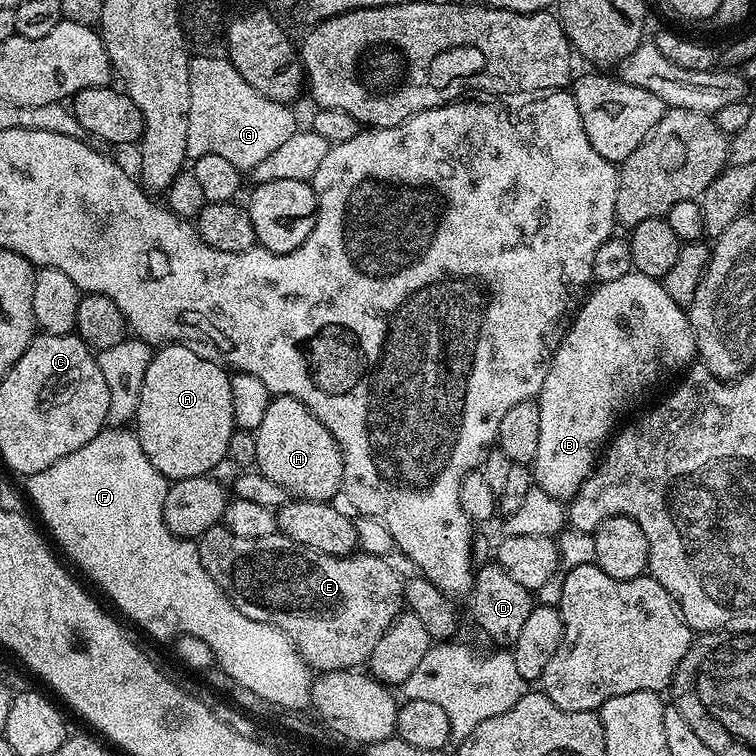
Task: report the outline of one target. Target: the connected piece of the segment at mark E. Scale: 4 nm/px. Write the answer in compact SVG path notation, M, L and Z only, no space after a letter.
M223 523L203 532L198 538L198 547L206 574L218 582L232 605L246 614L246 618L272 624L279 632L285 632L296 645L300 657L320 674L356 670L367 665L374 646L378 646L378 638L386 634L405 607L402 579L380 556L331 556L279 534L266 538L238 538Z

